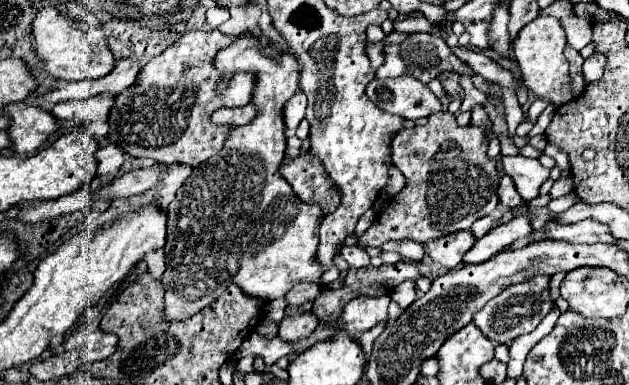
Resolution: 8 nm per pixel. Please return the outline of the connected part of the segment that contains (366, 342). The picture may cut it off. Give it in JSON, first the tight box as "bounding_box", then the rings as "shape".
{"bounding_box":[358,324,386,369],"shape":[[[386,324],[376,326],[374,330],[370,330],[370,332],[362,334],[362,336],[360,336],[360,340],[358,340],[358,342],[360,342],[360,346],[362,346],[362,348],[364,348],[364,352],[366,352],[366,364],[364,364],[365,369],[368,365],[370,352],[372,352],[372,342],[374,342],[374,340],[376,340],[376,338],[378,338],[382,332],[384,332],[384,328],[386,328]]]}

